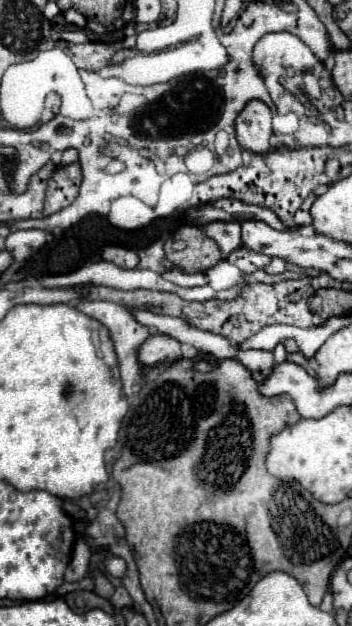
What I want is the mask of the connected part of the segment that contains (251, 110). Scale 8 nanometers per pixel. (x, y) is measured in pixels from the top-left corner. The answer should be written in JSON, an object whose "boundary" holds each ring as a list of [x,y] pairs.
{"boundary":[[[249,101],[235,121],[237,141],[251,153],[267,153],[271,149],[271,109],[263,101]]]}

